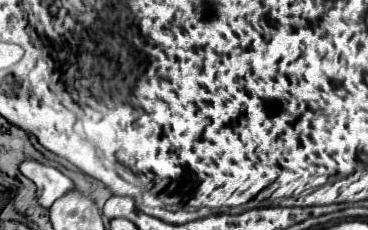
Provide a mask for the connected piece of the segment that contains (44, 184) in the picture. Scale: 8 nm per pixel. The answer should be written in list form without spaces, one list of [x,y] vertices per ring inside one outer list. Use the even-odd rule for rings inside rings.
[[[23,160],[19,172],[37,186],[37,198],[43,208],[49,208],[57,198],[75,188],[75,184],[53,166],[45,166],[35,160]]]

